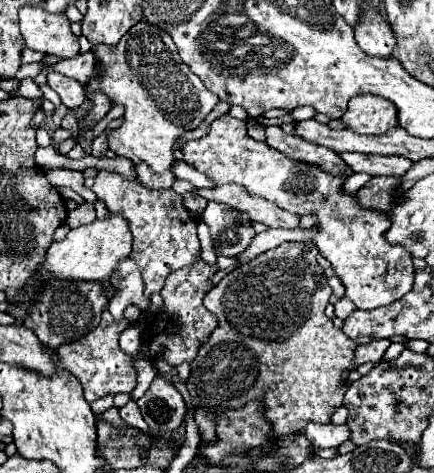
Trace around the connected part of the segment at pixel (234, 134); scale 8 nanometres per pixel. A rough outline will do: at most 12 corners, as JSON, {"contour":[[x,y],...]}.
{"contour":[[223,115],[185,161],[217,185],[317,217],[315,245],[359,309],[401,299],[413,257],[345,179]]}

